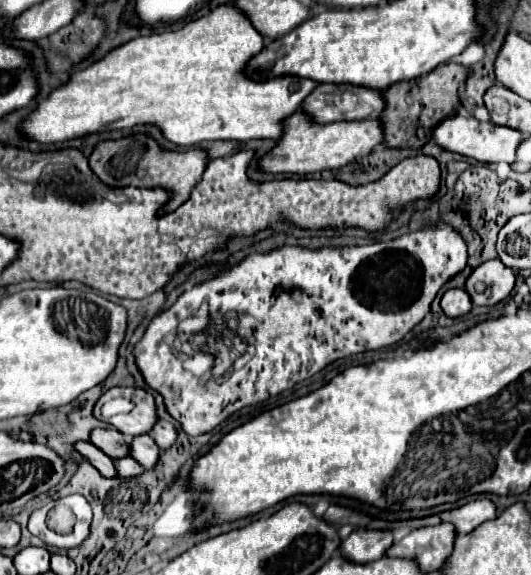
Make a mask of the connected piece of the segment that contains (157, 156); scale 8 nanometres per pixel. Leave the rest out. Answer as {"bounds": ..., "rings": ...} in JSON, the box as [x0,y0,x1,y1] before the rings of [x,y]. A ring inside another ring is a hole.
{"bounds":[89,134,207,216],"rings":[[[145,134],[121,138],[121,140],[107,140],[95,146],[93,154],[89,156],[89,166],[95,176],[113,188],[123,186],[137,186],[137,188],[163,188],[169,192],[169,202],[157,212],[157,216],[169,214],[177,210],[191,194],[193,186],[201,180],[201,174],[207,166],[207,154],[201,150],[189,152],[165,152],[157,146],[157,142]],[[115,156],[121,156],[121,164],[113,162]]]}

